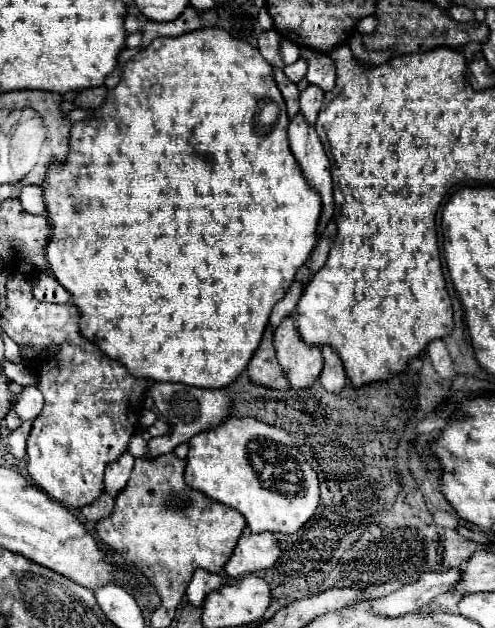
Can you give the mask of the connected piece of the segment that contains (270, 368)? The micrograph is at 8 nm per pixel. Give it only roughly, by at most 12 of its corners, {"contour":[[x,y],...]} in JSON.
{"contour":[[270,326],[248,364],[252,382],[286,390]]}

